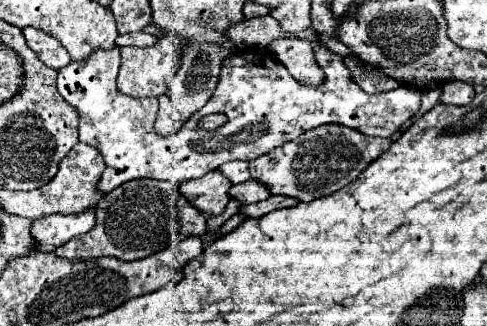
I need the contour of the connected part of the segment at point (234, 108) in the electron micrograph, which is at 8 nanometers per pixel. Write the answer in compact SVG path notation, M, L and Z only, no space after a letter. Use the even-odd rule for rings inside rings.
M317 42L313 50L327 76L325 84L319 88L301 86L267 50L261 50L261 56L257 52L233 52L229 62L223 64L219 84L209 102L171 136L161 136L153 128L159 110L157 98L129 98L117 90L115 78L121 64L119 48L97 50L87 60L71 62L61 68L57 72L57 90L79 112L79 142L97 148L107 164L99 180L99 190L103 192L111 192L135 178L159 178L179 186L217 170L225 162L255 160L311 128L331 122L367 136L389 138L419 110L419 90L395 88L369 96L353 82L341 56L321 48ZM213 112L223 112L227 122L213 132L197 128L197 122Z

